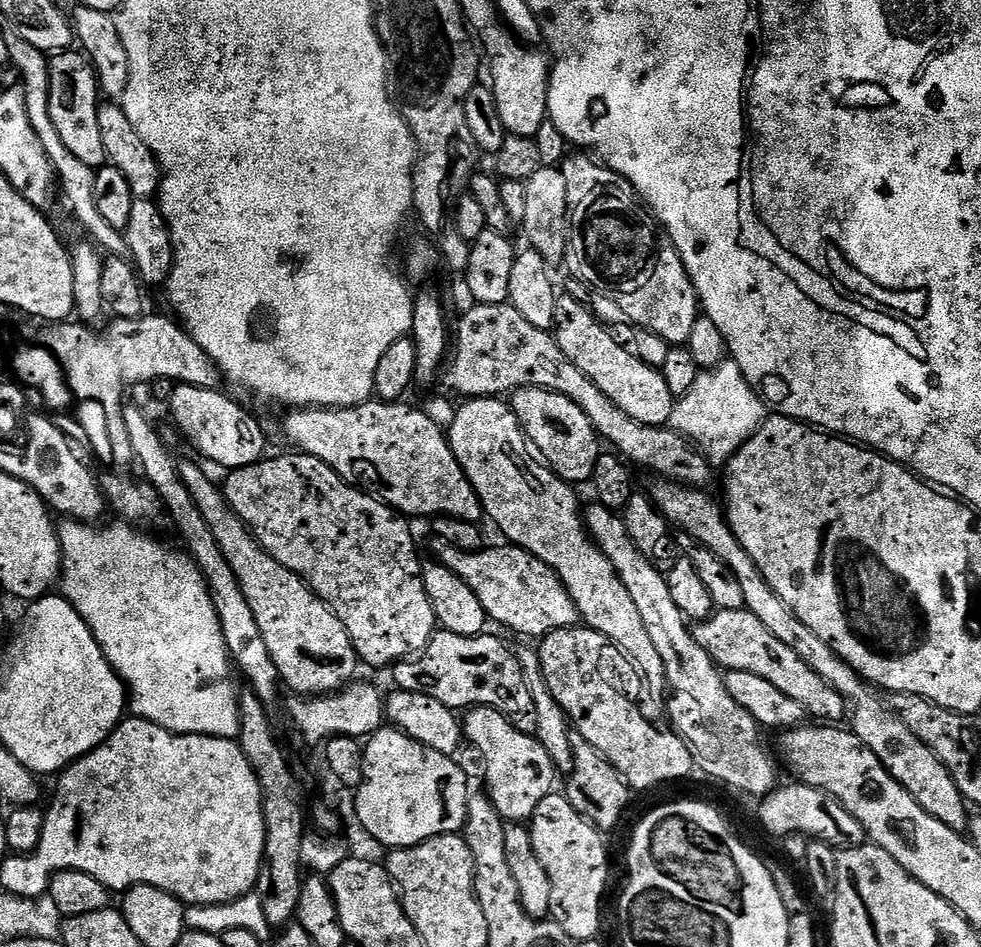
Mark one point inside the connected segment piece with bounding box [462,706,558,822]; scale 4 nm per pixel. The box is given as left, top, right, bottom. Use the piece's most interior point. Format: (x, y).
(520, 774)

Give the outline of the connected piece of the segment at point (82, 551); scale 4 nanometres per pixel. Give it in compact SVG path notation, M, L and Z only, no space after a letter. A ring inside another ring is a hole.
M71 518L65 519L63 523L61 523L58 528L58 531L60 533L60 551L62 553L62 575L58 581L59 591L78 610L78 614L86 622L86 626L90 626L90 630L94 634L94 638L102 646L102 650L106 654L106 658L109 660L110 663L112 663L112 667L115 668L117 674L120 676L120 679L124 681L127 691L130 693L131 711L133 708L133 710L136 711L133 713L135 713L135 715L139 717L139 719L148 720L152 724L162 726L168 732L175 732L181 736L221 736L222 738L226 738L227 740L236 740L240 734L240 698L238 695L238 687L236 688L235 682L232 681L230 677L228 677L228 675L230 675L231 672L234 671L234 665L232 663L232 658L228 653L228 642L223 634L223 626L220 624L219 614L216 612L216 606L213 600L212 591L209 588L204 573L201 571L196 560L194 560L187 551L182 550L182 552L176 553L174 549L167 548L167 546L164 544L159 544L159 542L156 541L154 537L147 536L147 534L144 533L147 531L141 530L139 527L133 526L131 523L128 522L119 522L120 524L112 524L109 526L109 528L96 528L100 526L93 526L91 523L81 522L78 520L73 520Z

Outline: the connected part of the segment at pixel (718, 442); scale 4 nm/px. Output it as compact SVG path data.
M728 358L717 368L701 371L698 382L694 382L694 386L690 386L690 390L685 396L677 399L672 411L670 427L672 431L681 432L686 438L694 441L703 450L705 456L712 461L713 465L724 466L764 423L766 419L764 408L766 409L766 404L760 393L744 377L740 367L736 365L736 361Z

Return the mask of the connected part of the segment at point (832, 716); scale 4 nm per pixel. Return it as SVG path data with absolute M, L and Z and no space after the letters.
M747 610L717 611L707 620L697 623L694 635L698 646L710 654L710 658L721 669L733 672L746 670L746 674L758 674L758 678L766 678L766 682L778 686L782 694L794 698L798 706L802 706L809 717L817 716L820 722L840 722L846 716L846 701L842 693L830 682L822 679L814 669L806 664L798 653L790 650L786 642L774 638L754 614Z

